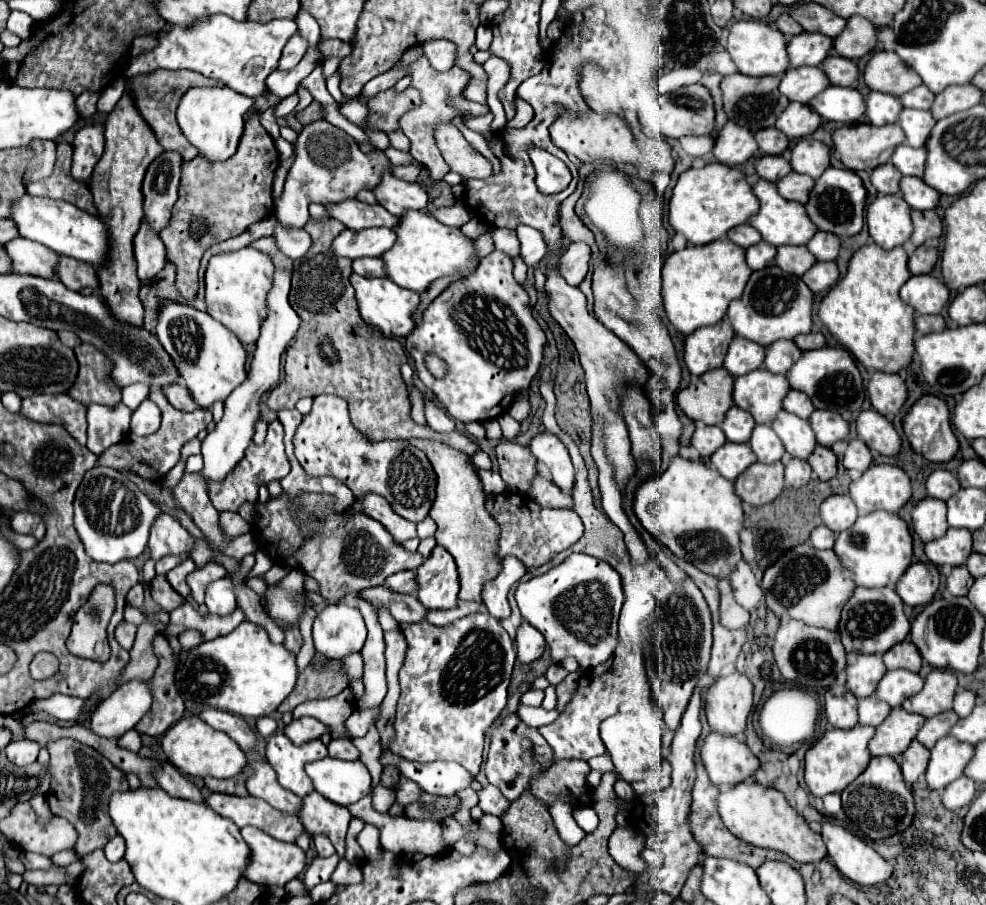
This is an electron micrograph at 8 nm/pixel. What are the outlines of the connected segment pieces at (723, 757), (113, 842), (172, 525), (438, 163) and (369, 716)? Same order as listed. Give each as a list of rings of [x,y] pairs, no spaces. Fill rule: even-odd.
[[[708,733],[700,747],[702,763],[710,775],[714,785],[734,785],[754,775],[760,761],[756,755],[746,747],[742,739],[722,735],[722,733]]]
[[[120,835],[112,837],[112,839],[108,841],[106,849],[104,849],[106,859],[108,859],[108,861],[112,861],[112,863],[116,863],[116,861],[124,859],[124,851],[126,851],[126,845],[124,845],[124,841],[122,841],[122,837],[120,837]]]
[[[161,514],[152,529],[150,529],[150,561],[146,561],[144,565],[144,583],[150,583],[152,573],[154,573],[154,561],[158,557],[170,555],[170,553],[178,553],[178,555],[188,555],[190,553],[190,545],[194,543],[194,537],[180,525],[172,516]]]
[[[418,57],[418,59],[416,59],[414,63],[410,63],[408,67],[402,67],[402,65],[398,63],[396,69],[406,69],[406,75],[412,77],[410,87],[418,89],[418,91],[420,91],[420,97],[422,97],[422,103],[420,103],[418,107],[406,111],[406,113],[400,117],[400,121],[398,121],[400,131],[410,139],[410,145],[412,145],[412,147],[410,147],[410,155],[416,159],[416,163],[420,163],[424,169],[428,169],[428,173],[430,173],[432,179],[442,179],[450,169],[448,169],[448,165],[444,163],[444,159],[442,159],[442,155],[440,155],[440,151],[438,151],[438,147],[436,147],[436,143],[434,143],[432,127],[434,127],[436,123],[450,121],[452,117],[458,115],[458,113],[454,113],[454,109],[448,107],[448,99],[450,99],[452,95],[460,95],[460,93],[464,91],[466,83],[470,81],[470,75],[468,75],[464,69],[456,67],[456,65],[454,65],[452,69],[448,69],[448,71],[440,73],[440,71],[432,69],[432,65],[426,61],[426,57]]]
[[[380,705],[372,707],[372,709],[366,709],[366,707],[364,709],[356,709],[350,715],[350,719],[346,721],[346,731],[350,733],[352,739],[364,737],[368,733],[368,729],[376,725],[378,717],[380,717]]]

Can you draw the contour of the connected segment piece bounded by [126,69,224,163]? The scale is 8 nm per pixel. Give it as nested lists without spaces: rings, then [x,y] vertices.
[[[158,69],[158,71],[152,71],[152,73],[136,75],[136,77],[128,79],[128,81],[136,83],[136,87],[126,87],[126,91],[136,99],[136,109],[140,111],[140,115],[144,117],[144,121],[154,131],[154,135],[156,135],[158,143],[164,147],[164,151],[178,151],[184,163],[192,161],[198,155],[198,151],[194,147],[190,147],[190,143],[182,137],[182,131],[178,129],[178,123],[176,123],[176,107],[178,107],[182,95],[190,87],[202,87],[202,85],[224,87],[224,83],[216,81],[216,79],[208,79],[202,73],[196,73],[196,71],[190,71],[190,69],[180,69],[180,71]]]

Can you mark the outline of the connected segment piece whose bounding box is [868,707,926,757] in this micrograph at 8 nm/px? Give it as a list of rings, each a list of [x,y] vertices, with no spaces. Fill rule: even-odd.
[[[894,707],[886,721],[876,727],[876,735],[870,739],[868,749],[872,755],[900,755],[908,749],[918,729],[924,725],[924,717],[908,713],[902,707]]]

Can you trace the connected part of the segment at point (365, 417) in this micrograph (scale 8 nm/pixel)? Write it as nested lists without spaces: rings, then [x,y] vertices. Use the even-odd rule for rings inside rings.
[[[330,219],[326,223],[310,221],[304,229],[312,237],[312,247],[302,259],[294,261],[290,289],[290,305],[300,317],[300,329],[286,349],[286,377],[282,383],[270,389],[266,405],[272,411],[280,411],[294,407],[300,397],[334,393],[346,399],[352,425],[360,429],[360,433],[364,433],[370,441],[432,439],[472,457],[478,451],[478,445],[464,433],[454,431],[450,435],[442,435],[434,433],[428,425],[412,421],[406,383],[400,375],[402,363],[408,361],[406,351],[400,347],[398,339],[384,339],[378,329],[373,329],[362,321],[350,285],[352,261],[336,257],[330,251],[330,241],[346,227],[340,221]]]

